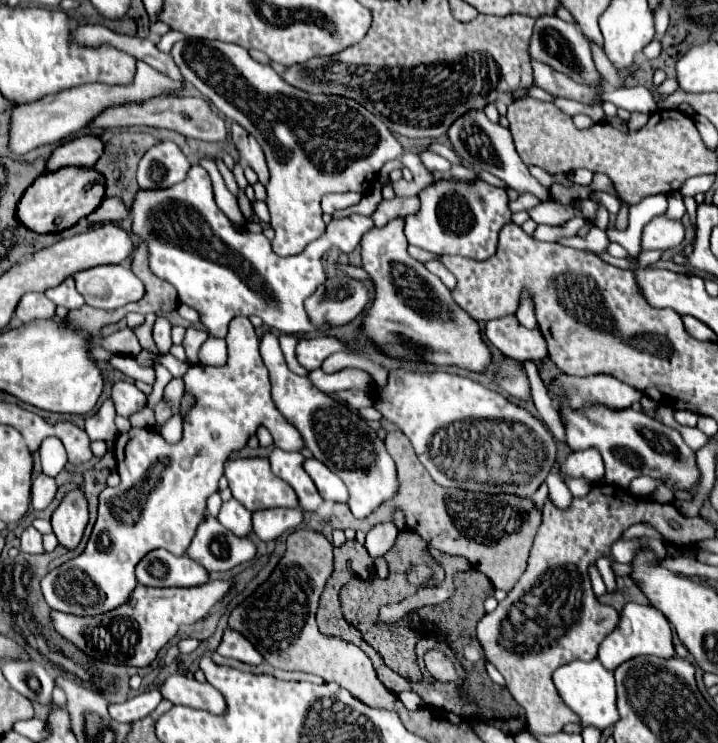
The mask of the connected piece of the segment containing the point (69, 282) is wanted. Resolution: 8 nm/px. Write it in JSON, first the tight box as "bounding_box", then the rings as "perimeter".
{"bounding_box":[45,277,83,309],"perimeter":[[[67,277],[61,285],[45,291],[45,295],[55,303],[55,305],[63,305],[67,309],[79,309],[83,305],[83,297],[81,293],[75,289],[75,281],[73,277]]]}

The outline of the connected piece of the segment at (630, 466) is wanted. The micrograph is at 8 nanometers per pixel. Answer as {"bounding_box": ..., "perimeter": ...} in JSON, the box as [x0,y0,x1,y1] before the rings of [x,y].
{"bounding_box":[559,405,699,491],"perimeter":[[[561,405],[559,413],[565,421],[567,445],[573,451],[597,447],[605,461],[605,479],[611,485],[615,483],[617,487],[627,489],[631,479],[647,475],[653,479],[669,479],[675,489],[687,491],[699,479],[695,451],[685,445],[675,429],[665,427],[645,413],[633,409],[605,409],[603,405],[593,405],[585,409],[569,409],[569,405]]]}

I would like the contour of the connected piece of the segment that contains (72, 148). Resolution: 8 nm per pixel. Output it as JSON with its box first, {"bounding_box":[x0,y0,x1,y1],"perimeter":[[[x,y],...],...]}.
{"bounding_box":[45,135,103,173],"perimeter":[[[93,135],[77,137],[73,141],[59,145],[51,153],[49,165],[45,165],[45,173],[53,173],[55,169],[69,167],[69,165],[91,169],[95,161],[101,157],[101,153],[103,153],[103,143],[99,137],[93,137]]]}

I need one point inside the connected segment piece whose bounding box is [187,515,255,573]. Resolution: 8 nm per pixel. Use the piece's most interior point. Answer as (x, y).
(216, 548)

